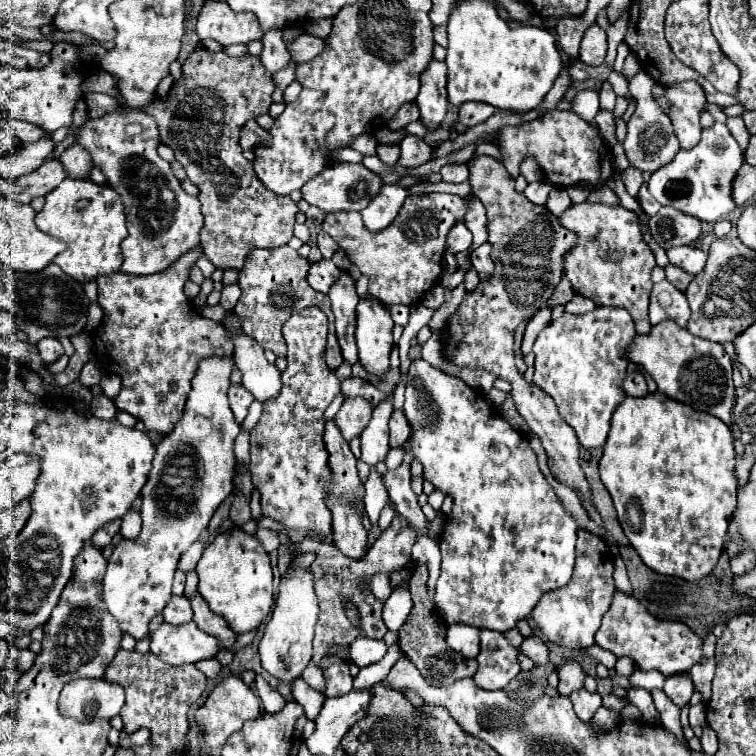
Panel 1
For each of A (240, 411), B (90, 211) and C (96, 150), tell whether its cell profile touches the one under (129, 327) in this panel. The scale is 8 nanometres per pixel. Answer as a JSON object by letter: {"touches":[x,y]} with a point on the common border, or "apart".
{"A":"apart","B":{"touches":[106,273]},"C":{"touches":[162,269]}}

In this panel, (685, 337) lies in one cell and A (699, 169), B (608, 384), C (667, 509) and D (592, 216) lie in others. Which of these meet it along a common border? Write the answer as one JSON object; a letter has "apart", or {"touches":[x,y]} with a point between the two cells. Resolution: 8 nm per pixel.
{"A":"apart","B":{"touches":[629,348]},"C":{"touches":[693,408]},"D":{"touches":[647,332]}}

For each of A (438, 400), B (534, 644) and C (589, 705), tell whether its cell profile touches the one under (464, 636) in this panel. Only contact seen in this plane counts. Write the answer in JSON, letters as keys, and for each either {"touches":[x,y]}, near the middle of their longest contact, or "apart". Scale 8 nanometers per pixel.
{"A":{"touches":[464,624]},"B":"apart","C":"apart"}

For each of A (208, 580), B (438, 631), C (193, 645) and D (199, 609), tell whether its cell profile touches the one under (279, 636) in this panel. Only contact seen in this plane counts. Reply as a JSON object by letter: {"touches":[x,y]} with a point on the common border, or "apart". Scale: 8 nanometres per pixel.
{"A":{"touches":[273,605]},"B":"apart","C":"apart","D":"apart"}

